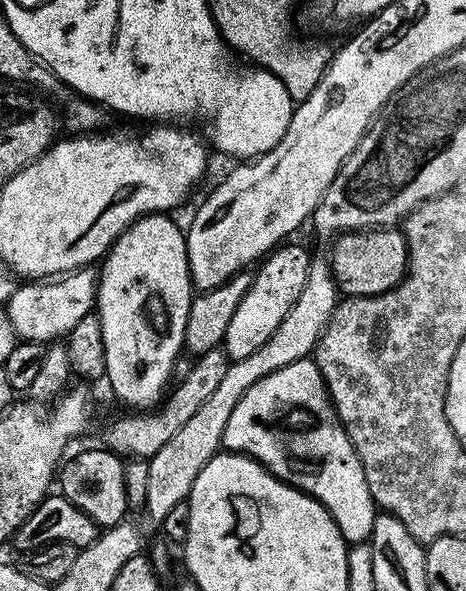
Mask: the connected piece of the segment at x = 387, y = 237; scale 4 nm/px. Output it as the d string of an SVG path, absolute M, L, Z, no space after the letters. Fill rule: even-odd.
M398 227L363 229L343 233L328 254L334 284L346 297L380 297L402 282L410 263L406 236Z

